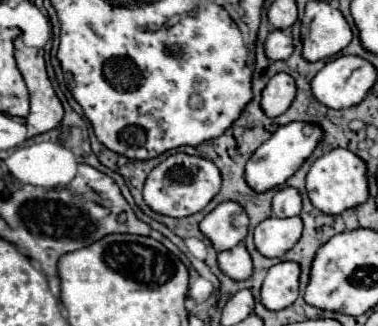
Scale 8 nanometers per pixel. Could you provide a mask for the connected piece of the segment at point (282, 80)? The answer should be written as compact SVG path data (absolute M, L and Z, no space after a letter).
M277 73L275 77L271 77L271 81L263 91L261 109L265 111L265 115L277 117L289 109L293 99L295 99L295 79L287 73Z

